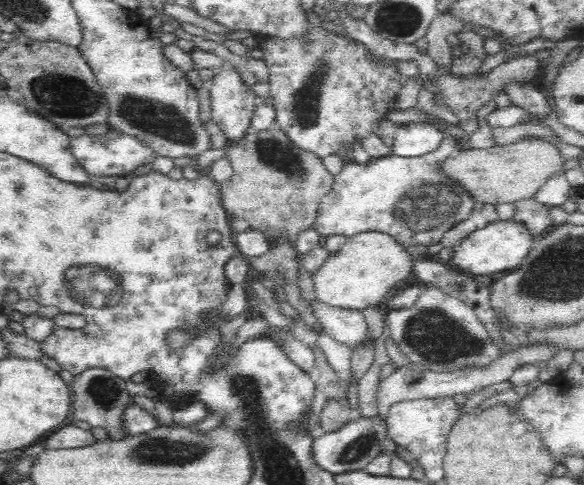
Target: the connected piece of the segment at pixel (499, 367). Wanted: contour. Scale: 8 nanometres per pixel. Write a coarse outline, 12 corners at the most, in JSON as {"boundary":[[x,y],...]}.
{"boundary":[[554,345],[506,350],[486,368],[434,372],[407,362],[376,384],[378,414],[410,400],[465,396],[509,380]]}

